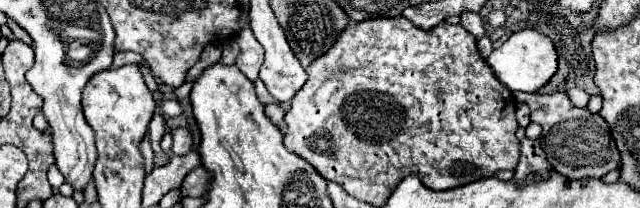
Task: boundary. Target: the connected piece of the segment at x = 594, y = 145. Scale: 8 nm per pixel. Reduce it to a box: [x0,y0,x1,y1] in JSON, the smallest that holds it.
[515,92,619,178]

